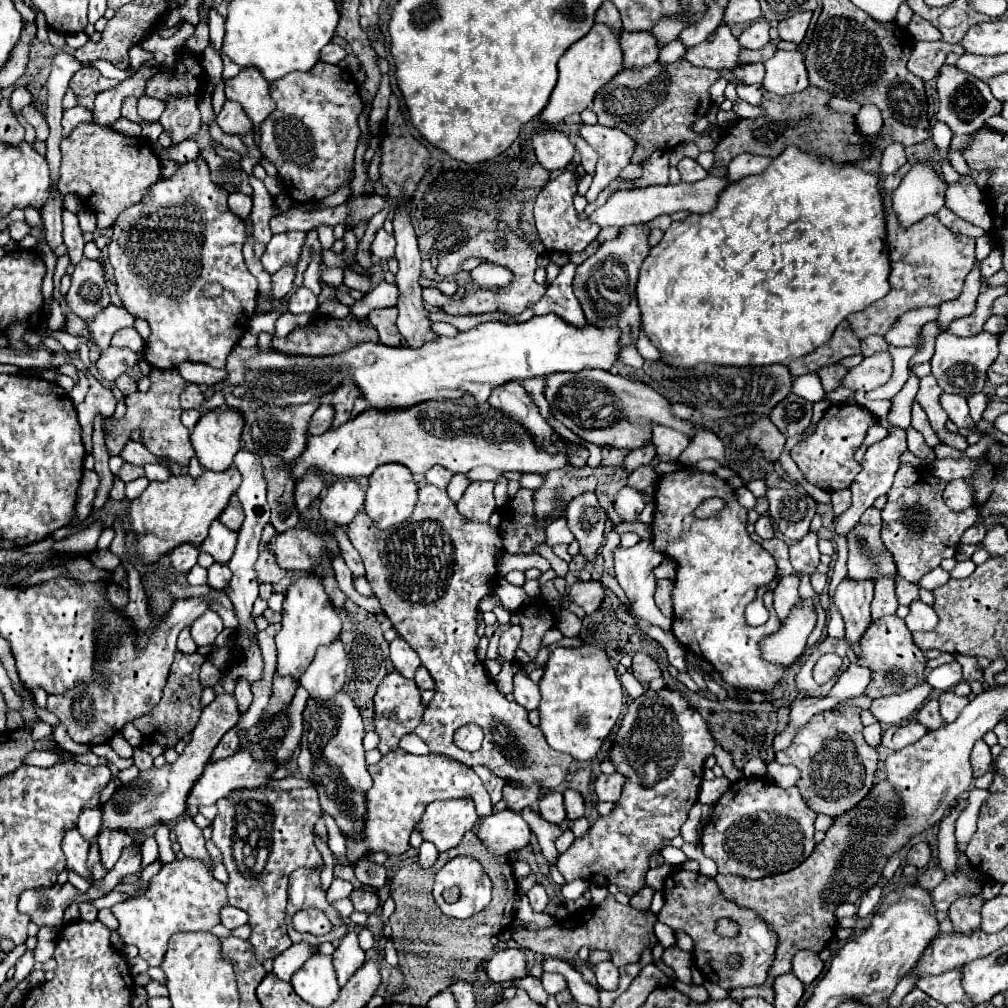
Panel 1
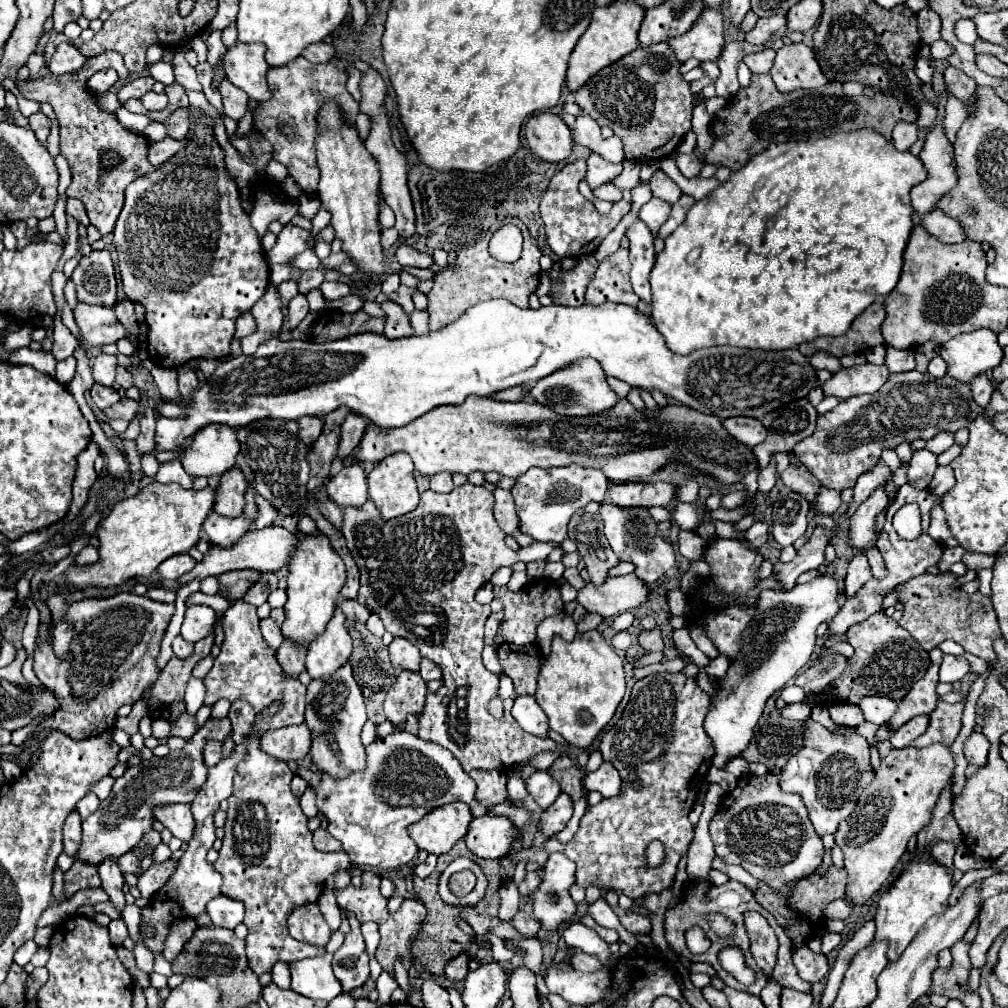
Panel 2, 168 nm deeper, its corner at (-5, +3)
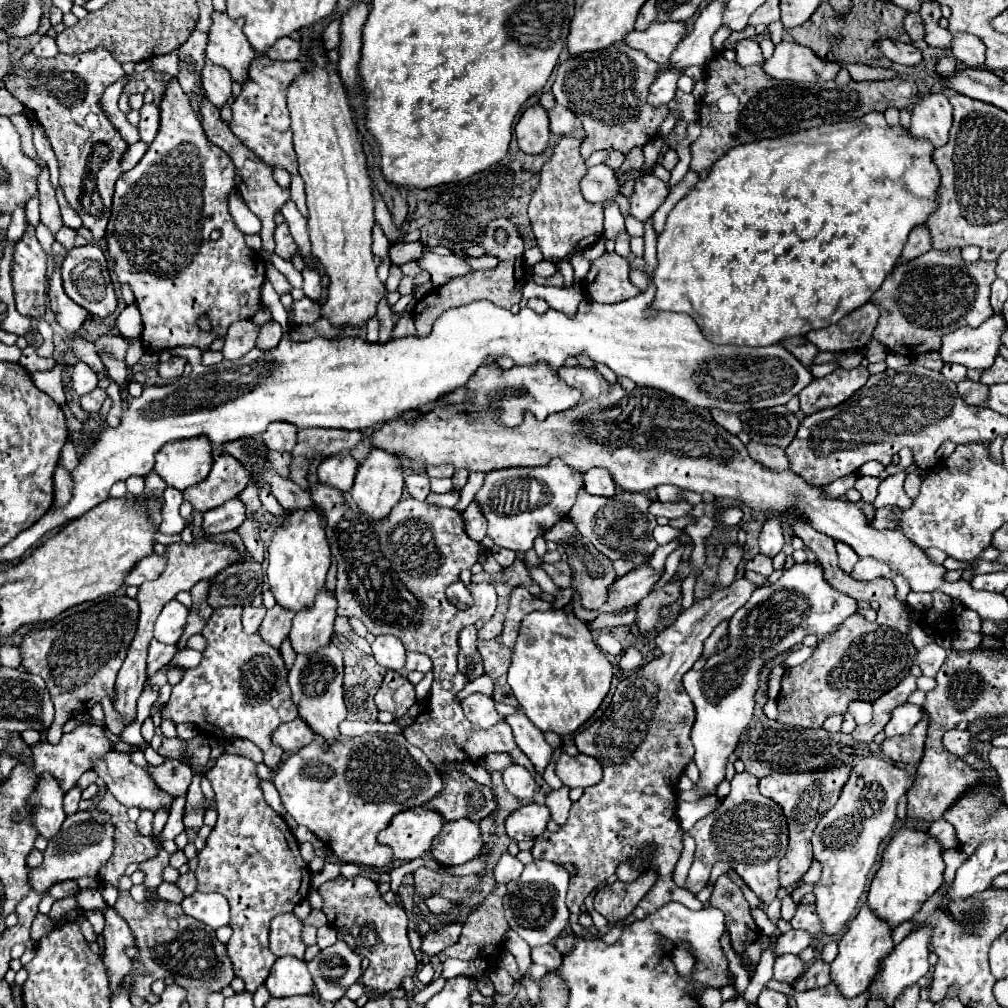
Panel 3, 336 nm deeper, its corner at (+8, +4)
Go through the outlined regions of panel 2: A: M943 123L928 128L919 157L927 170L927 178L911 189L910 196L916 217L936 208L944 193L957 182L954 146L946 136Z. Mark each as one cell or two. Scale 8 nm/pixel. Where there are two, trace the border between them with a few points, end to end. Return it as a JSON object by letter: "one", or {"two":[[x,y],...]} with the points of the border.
{"A":"one"}

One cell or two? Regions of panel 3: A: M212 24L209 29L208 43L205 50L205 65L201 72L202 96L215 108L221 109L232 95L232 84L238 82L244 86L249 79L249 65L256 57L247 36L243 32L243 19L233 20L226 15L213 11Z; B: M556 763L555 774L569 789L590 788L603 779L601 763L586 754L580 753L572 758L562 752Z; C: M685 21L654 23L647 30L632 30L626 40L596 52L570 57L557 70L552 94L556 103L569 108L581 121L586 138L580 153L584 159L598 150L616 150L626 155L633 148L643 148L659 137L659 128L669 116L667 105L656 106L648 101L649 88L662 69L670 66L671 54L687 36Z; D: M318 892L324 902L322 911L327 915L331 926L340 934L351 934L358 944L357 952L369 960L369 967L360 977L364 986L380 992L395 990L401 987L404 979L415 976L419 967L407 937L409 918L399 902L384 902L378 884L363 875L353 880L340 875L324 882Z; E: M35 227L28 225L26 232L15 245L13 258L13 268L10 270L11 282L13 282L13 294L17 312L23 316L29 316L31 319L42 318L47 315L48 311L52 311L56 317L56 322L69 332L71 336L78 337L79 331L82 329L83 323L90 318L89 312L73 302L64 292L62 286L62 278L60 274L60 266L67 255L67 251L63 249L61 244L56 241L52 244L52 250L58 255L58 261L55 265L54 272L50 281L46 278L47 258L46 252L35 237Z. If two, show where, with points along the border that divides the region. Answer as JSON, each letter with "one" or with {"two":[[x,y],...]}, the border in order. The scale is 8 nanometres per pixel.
{"A":{"two":[[206,60],[208,59],[221,66],[230,76],[232,82]]},"B":"one","C":{"two":[[623,41],[632,47],[644,51],[663,67]]},"D":"one","E":{"two":[[48,281],[46,283],[46,294],[47,308],[49,310]]}}

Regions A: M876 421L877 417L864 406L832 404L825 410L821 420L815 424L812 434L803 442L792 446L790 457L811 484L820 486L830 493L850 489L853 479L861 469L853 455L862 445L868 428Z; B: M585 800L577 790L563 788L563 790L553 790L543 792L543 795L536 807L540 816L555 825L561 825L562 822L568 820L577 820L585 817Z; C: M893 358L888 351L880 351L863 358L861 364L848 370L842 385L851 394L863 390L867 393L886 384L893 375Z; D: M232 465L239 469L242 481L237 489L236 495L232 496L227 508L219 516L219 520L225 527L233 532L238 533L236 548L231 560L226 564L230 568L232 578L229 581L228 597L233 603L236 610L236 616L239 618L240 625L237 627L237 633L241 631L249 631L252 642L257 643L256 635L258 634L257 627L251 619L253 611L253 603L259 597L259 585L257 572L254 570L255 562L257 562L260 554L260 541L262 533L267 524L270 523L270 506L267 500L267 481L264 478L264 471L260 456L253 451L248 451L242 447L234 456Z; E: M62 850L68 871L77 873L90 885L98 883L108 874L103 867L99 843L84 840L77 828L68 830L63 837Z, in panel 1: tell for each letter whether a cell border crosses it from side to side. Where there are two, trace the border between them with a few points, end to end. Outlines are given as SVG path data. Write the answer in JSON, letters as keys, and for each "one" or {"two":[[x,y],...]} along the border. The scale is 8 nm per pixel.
{"A":"one","B":{"two":[[562,790],[563,807],[567,818]]},"C":"one","D":{"two":[[235,495],[238,497],[243,511],[243,520],[238,533]]},"E":{"two":[[90,843],[86,864],[90,869],[91,875],[97,881]]}}

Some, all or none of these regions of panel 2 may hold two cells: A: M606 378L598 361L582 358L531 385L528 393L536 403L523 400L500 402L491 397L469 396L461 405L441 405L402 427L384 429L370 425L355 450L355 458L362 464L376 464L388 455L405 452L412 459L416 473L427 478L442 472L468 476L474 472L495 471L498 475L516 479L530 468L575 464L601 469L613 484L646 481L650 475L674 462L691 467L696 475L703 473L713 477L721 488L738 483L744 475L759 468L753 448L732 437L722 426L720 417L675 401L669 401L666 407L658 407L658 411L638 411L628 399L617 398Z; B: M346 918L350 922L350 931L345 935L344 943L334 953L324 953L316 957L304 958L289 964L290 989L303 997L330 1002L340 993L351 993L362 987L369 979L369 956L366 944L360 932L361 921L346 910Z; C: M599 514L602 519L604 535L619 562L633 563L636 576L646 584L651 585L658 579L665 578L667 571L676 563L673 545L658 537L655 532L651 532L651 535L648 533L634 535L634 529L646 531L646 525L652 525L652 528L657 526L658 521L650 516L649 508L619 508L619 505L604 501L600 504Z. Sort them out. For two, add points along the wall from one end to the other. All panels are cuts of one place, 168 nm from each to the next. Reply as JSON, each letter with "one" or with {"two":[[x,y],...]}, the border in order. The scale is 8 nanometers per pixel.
{"A":{"two":[[617,398],[609,408],[590,415],[564,415],[553,411],[546,405],[536,403]]},"B":{"two":[[333,954],[331,968],[343,992]]},"C":"one"}

